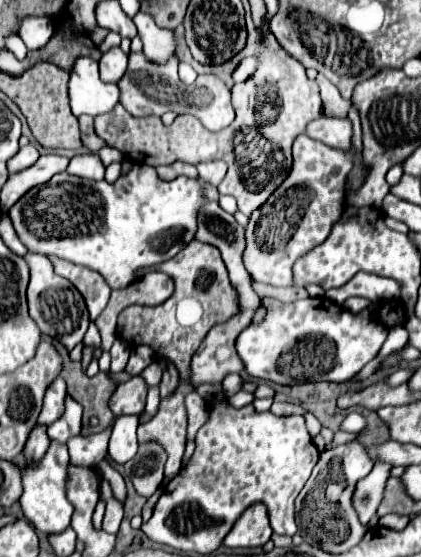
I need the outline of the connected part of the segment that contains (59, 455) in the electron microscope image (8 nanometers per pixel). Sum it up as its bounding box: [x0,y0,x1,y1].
[19,441,73,535]

